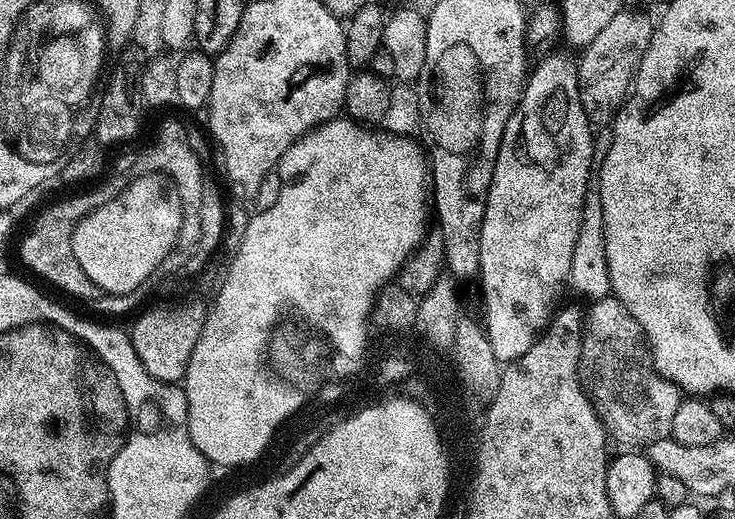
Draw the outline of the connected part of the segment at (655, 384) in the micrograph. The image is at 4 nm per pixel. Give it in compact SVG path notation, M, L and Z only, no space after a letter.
M605 294L593 302L592 309L587 309L580 382L615 443L617 440L624 444L620 446L647 446L671 437L674 414L682 399L680 387L656 369L642 326L617 296Z

